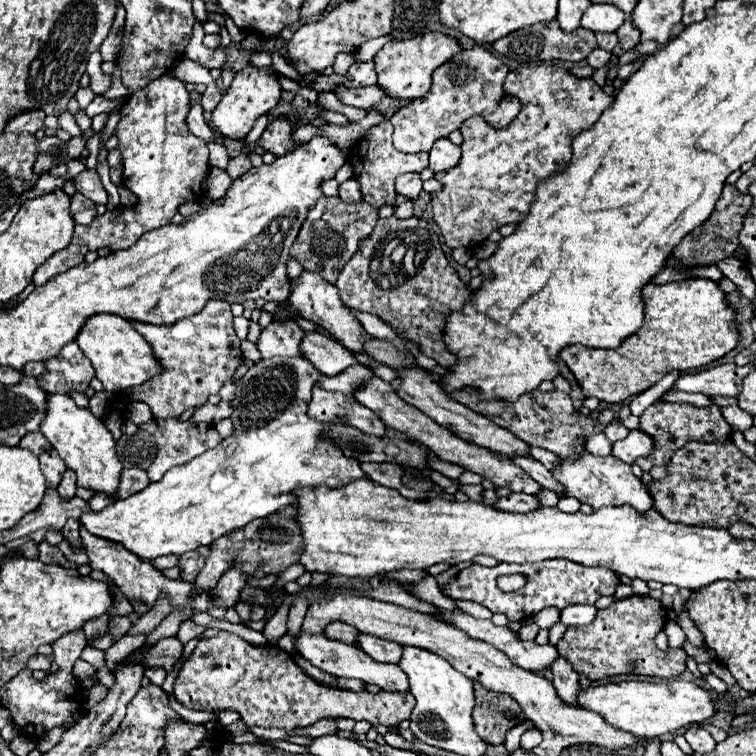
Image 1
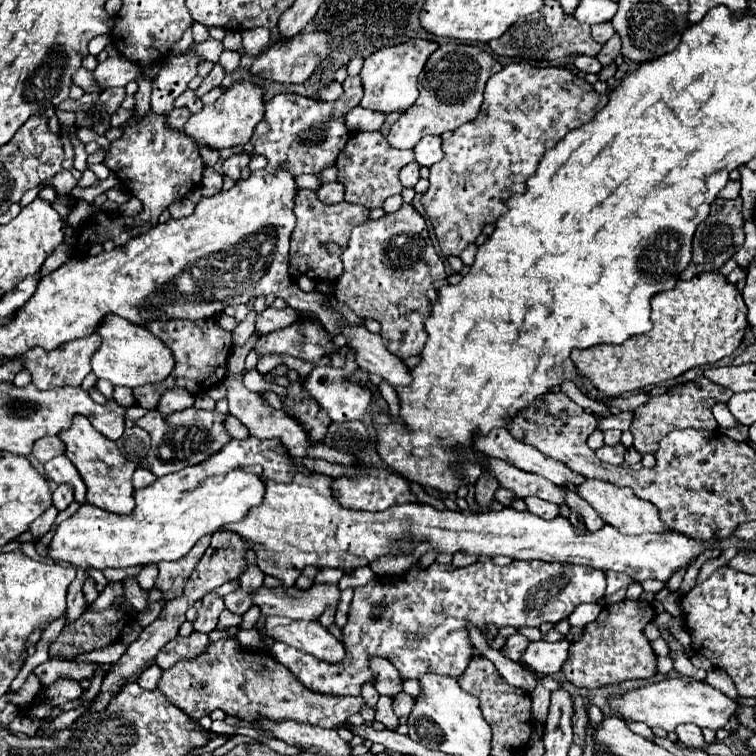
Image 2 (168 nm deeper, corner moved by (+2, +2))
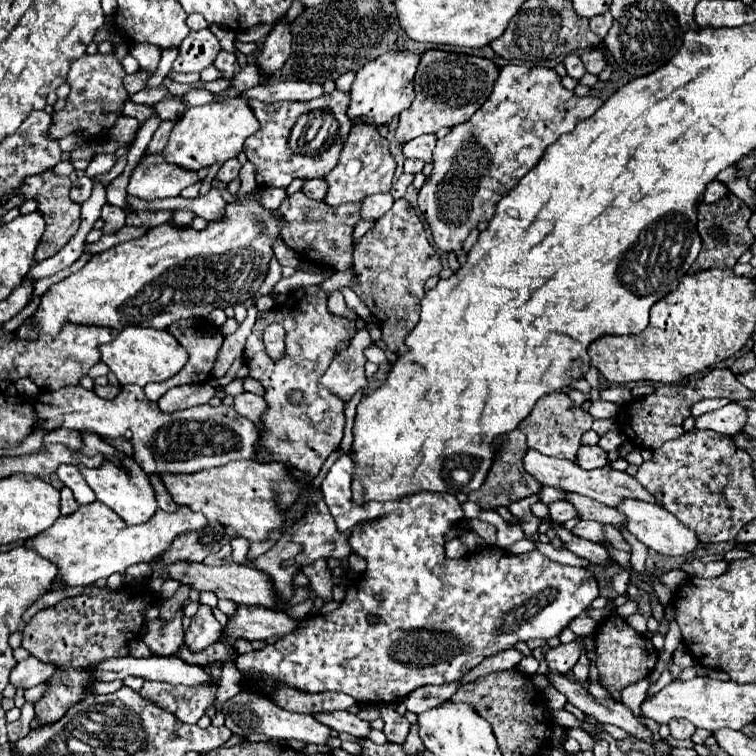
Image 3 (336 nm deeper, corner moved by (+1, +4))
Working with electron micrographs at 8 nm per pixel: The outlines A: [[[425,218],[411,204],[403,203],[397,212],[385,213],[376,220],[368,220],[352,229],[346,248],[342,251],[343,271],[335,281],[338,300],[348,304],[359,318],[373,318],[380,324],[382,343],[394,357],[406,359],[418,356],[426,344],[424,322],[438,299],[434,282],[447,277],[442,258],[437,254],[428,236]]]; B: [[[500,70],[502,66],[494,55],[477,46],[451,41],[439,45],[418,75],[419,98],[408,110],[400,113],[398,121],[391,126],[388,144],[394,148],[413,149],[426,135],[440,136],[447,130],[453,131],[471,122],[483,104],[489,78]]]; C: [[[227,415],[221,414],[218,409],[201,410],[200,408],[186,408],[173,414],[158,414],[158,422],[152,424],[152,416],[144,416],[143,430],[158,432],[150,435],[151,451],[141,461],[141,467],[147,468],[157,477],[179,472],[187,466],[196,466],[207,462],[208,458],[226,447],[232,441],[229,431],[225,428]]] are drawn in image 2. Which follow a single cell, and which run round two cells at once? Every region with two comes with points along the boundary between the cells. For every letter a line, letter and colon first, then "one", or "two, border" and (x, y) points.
A: one
B: one
C: one

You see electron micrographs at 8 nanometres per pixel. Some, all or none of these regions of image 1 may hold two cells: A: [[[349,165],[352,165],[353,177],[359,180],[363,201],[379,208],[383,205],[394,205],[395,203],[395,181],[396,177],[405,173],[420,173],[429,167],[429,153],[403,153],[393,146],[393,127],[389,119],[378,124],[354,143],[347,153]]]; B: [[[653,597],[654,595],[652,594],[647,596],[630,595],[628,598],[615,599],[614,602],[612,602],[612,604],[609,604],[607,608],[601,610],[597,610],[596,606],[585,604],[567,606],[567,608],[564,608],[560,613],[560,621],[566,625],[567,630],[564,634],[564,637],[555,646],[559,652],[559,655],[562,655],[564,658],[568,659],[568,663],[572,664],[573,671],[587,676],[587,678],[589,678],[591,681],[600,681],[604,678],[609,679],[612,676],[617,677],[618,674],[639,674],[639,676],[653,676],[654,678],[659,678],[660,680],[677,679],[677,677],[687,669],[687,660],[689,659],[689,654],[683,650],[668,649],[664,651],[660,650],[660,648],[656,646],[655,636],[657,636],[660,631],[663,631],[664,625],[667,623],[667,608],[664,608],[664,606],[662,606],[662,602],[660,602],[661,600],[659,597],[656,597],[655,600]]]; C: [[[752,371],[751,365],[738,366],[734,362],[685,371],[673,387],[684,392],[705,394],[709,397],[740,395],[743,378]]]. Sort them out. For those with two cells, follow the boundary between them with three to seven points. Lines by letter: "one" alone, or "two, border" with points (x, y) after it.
A: one
B: two, border (597, 610), (587, 623), (566, 626)
C: one

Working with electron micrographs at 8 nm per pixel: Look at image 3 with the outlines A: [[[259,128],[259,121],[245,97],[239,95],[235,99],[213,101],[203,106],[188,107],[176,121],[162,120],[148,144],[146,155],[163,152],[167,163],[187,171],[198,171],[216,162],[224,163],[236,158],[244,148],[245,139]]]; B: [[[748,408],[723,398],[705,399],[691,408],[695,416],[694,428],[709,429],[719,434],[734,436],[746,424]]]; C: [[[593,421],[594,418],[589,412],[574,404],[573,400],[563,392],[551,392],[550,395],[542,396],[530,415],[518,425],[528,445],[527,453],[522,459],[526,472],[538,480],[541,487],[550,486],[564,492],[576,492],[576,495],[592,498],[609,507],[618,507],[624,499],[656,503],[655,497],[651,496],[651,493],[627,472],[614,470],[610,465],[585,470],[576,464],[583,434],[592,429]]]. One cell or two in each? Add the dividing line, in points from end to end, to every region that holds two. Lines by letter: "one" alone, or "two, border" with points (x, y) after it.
A: two, border (176, 121), (170, 129), (168, 139), (162, 151)
B: two, border (729, 403), (712, 411), (696, 418)
C: two, border (528, 448), (532, 447), (544, 454), (575, 462)

